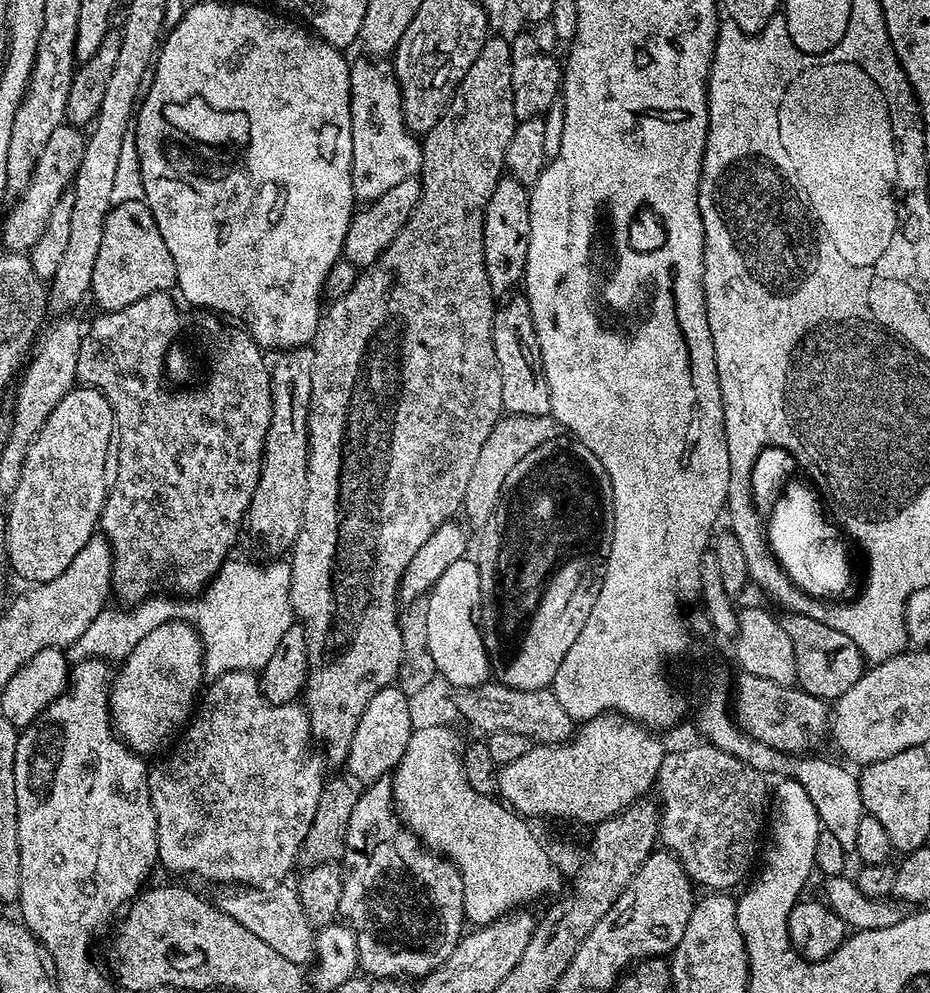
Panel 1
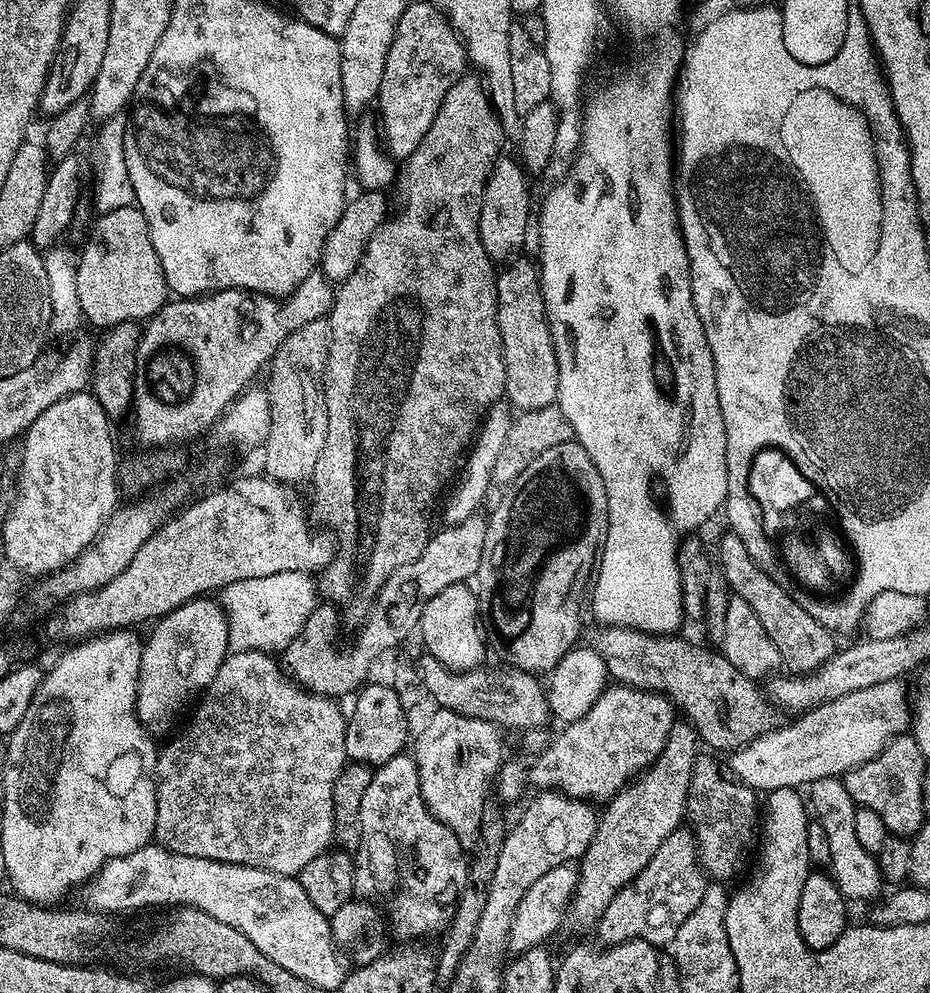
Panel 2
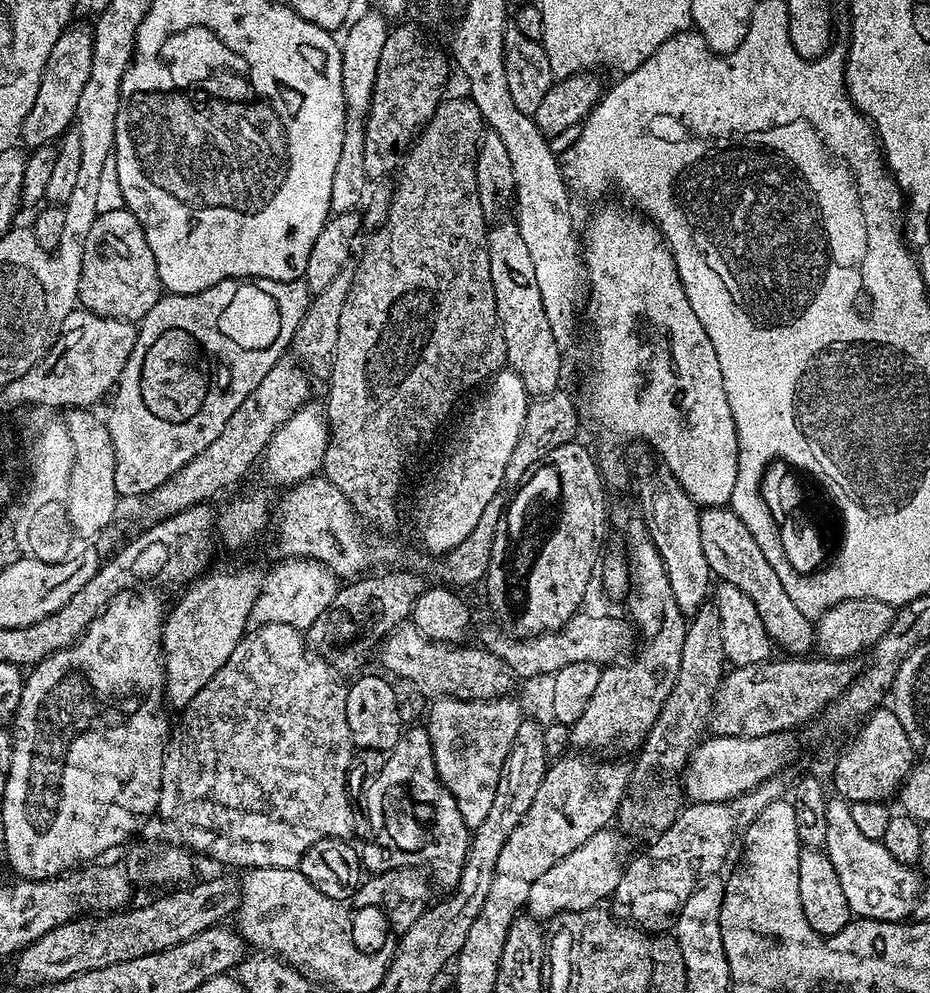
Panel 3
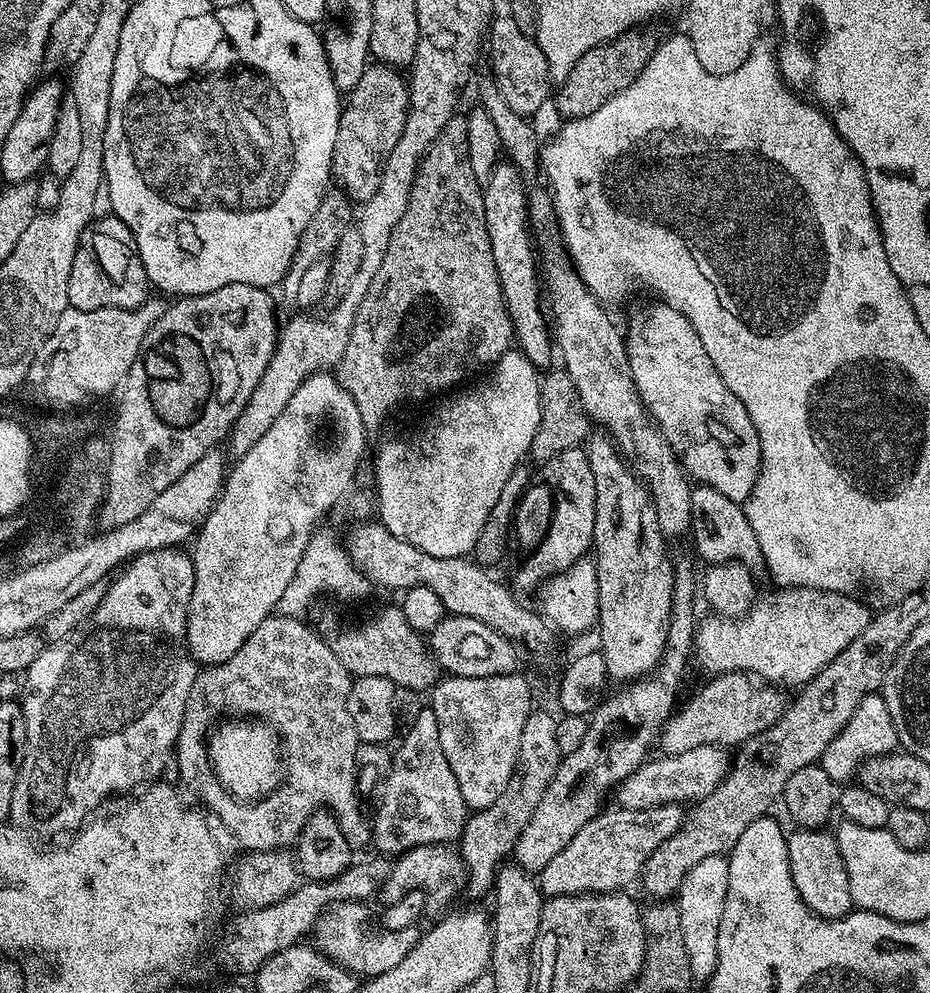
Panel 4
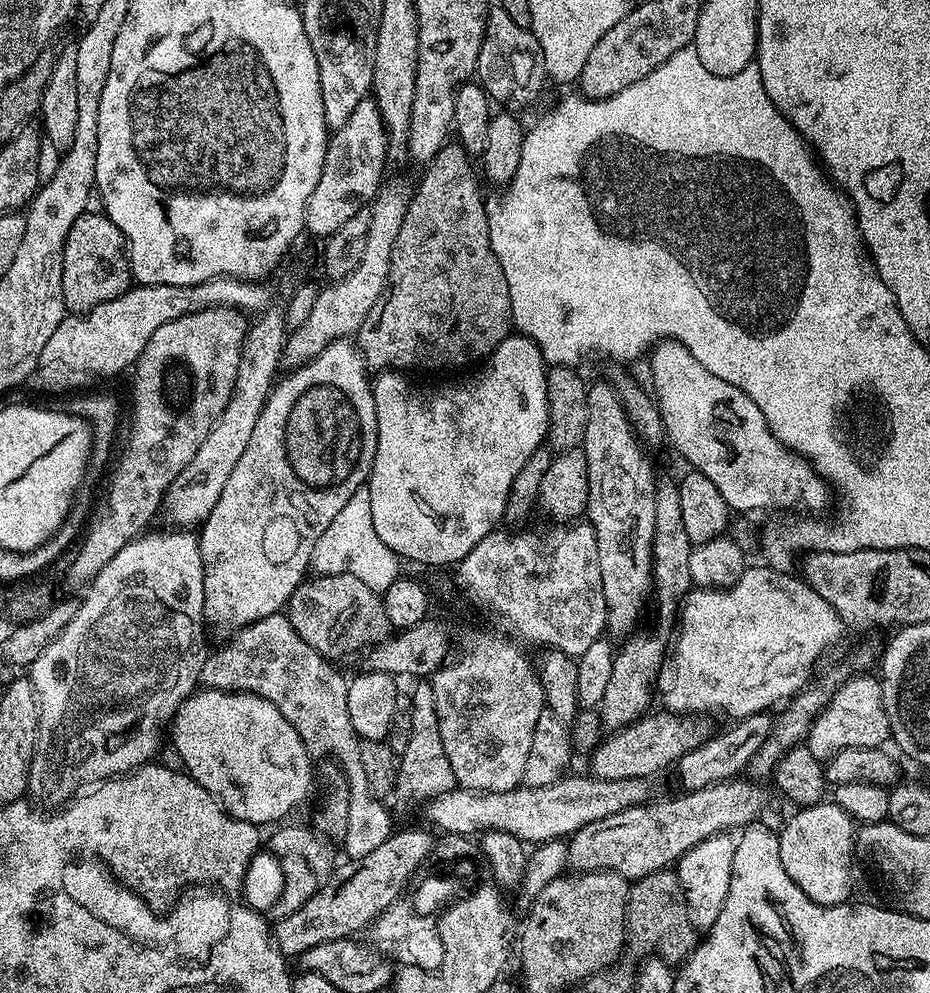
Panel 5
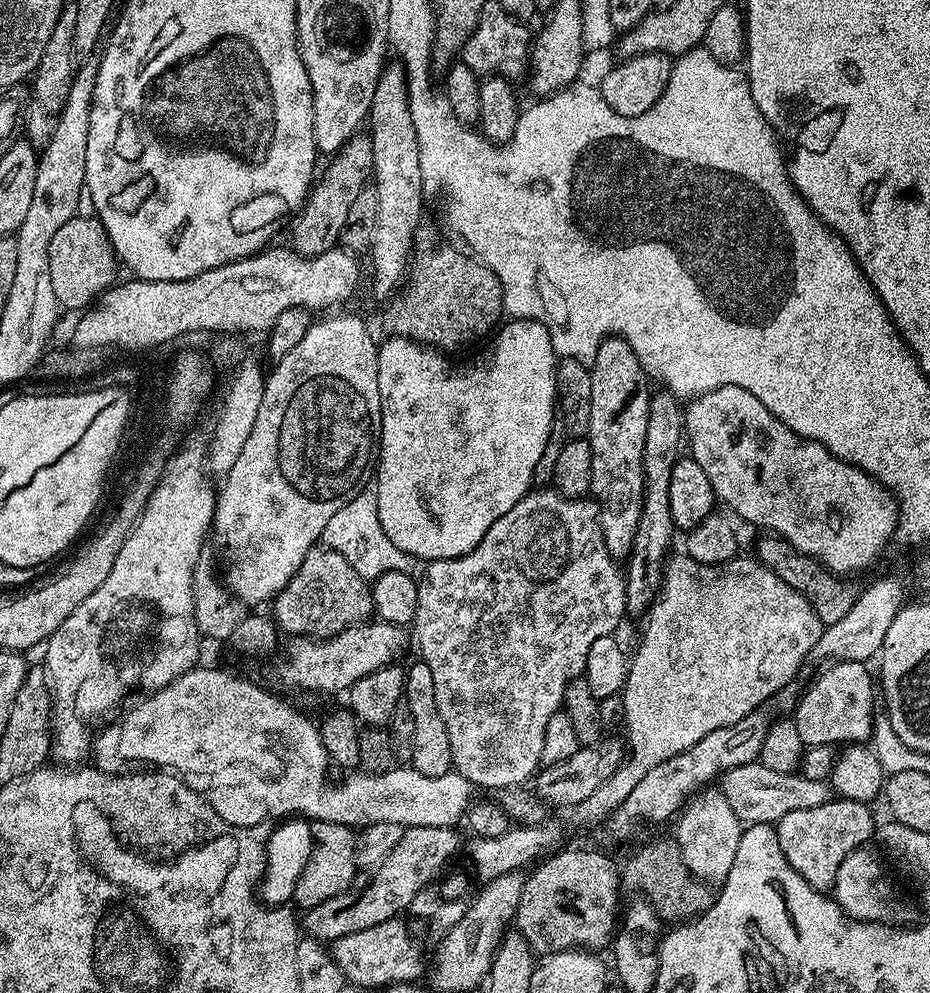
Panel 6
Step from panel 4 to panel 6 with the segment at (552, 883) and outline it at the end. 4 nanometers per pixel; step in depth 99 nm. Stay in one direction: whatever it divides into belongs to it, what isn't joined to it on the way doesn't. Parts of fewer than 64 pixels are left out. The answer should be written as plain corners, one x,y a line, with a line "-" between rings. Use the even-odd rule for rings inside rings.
759,762
735,766
722,776
718,788
723,792
734,814
748,826
775,825
777,820
790,814
790,810
810,810
810,806
822,806
834,796
828,780
811,780
800,775
799,771
770,770

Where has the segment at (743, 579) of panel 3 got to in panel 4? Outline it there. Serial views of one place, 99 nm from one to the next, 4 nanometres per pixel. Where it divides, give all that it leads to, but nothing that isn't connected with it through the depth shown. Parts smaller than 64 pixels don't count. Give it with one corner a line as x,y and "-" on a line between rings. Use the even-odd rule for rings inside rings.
702,484
693,487
690,514
690,540
696,543
696,552
705,560
705,565
739,562
753,570
761,567
764,555
758,546
758,538
754,538
754,530
746,518
743,507
737,501
726,498
726,494
718,494
718,490

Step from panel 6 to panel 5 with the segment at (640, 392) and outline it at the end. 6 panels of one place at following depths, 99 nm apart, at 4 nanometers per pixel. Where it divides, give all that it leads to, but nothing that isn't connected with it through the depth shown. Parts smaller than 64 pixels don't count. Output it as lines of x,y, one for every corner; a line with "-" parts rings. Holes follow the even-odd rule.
592,384
588,389
588,417
582,445
588,467
587,523
598,538
598,570
602,570
602,594
608,607
609,633
627,637
637,631
644,607
649,607
652,594
652,539
654,538
654,498
657,473
652,473
645,445
628,420
620,393
608,384

